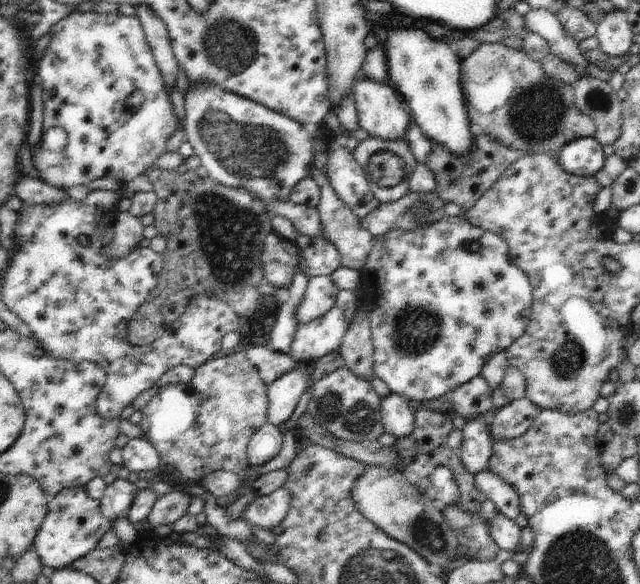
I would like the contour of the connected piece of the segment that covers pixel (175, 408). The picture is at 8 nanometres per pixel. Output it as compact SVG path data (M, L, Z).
M245 348L223 352L205 364L201 364L191 380L175 382L173 386L163 386L153 394L153 398L147 402L147 406L141 410L141 430L143 438L147 438L161 456L161 468L159 474L165 478L165 482L173 488L187 488L189 482L199 484L205 476L217 470L225 472L243 472L249 468L249 456L247 456L247 444L253 438L253 434L267 422L267 384L259 378L259 370L251 366L245 358Z

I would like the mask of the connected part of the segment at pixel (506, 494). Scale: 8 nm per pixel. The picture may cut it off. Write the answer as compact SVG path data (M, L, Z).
M491 470L475 474L475 486L487 500L495 504L495 510L509 520L515 520L521 514L521 504L519 504L519 494L509 486L507 482L501 480L501 476L493 474Z

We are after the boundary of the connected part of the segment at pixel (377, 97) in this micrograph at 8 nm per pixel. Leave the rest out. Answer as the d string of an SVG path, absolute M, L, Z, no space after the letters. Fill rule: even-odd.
M359 80L353 96L359 128L369 132L369 138L405 140L411 116L391 84Z

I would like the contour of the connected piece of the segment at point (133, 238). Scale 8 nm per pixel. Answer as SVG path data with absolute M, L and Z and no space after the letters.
M119 212L117 222L113 222L113 240L105 246L107 260L119 260L129 256L137 242L143 238L143 226L137 216L129 212Z

